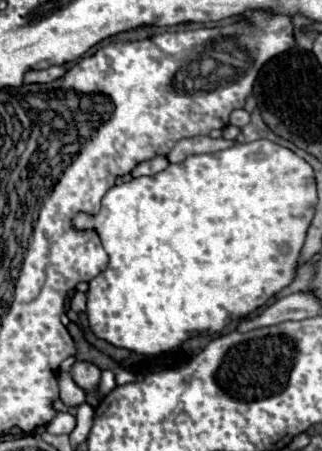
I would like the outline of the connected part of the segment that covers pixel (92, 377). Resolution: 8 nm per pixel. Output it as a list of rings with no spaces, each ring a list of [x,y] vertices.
[[[77,361],[71,369],[71,377],[73,381],[87,393],[87,403],[97,407],[99,403],[99,395],[97,395],[97,383],[101,377],[101,369],[95,367],[93,363],[85,363],[85,361]]]

